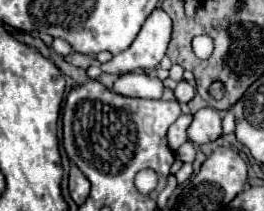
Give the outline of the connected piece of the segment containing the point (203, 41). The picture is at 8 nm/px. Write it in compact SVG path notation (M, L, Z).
M207 35L196 36L192 40L192 49L198 58L207 60L214 49L213 40Z

